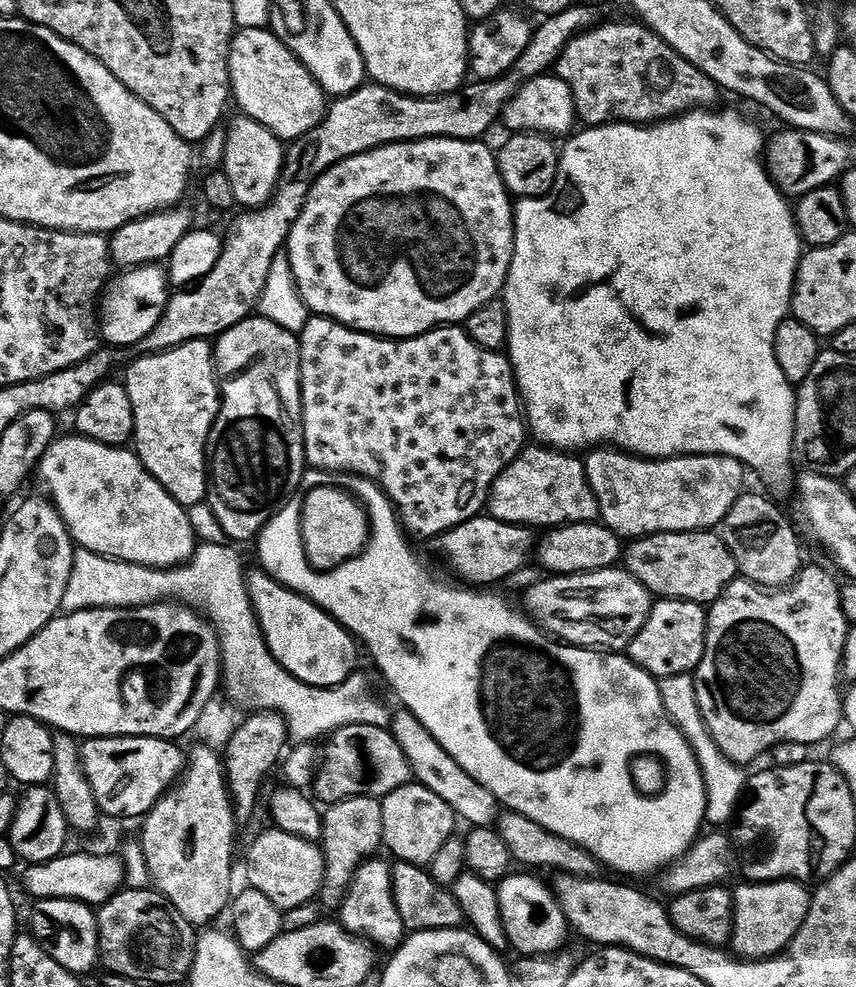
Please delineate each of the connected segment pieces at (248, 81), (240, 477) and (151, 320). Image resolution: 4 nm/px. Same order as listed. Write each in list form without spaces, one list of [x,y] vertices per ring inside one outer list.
[[[242,28],[232,37],[230,58],[228,59],[231,95],[234,104],[245,116],[262,122],[271,132],[284,142],[295,142],[307,134],[314,126],[318,126],[326,111],[326,94],[321,90],[320,83],[302,66],[300,59],[295,56],[284,41],[268,28]]]
[[[256,314],[218,337],[214,344],[214,359],[222,399],[220,412],[216,416],[216,421],[212,427],[212,439],[210,441],[210,480],[214,485],[215,496],[217,492],[216,501],[214,501],[214,496],[211,504],[213,503],[212,508],[216,511],[216,516],[220,519],[225,534],[229,536],[225,536],[229,541],[255,541],[259,537],[261,528],[267,524],[269,518],[299,492],[300,483],[304,481],[306,461],[304,458],[304,405],[300,403],[300,342],[297,333],[288,332],[282,326],[270,322],[265,316]]]
[[[160,266],[130,268],[116,275],[109,279],[102,293],[98,305],[98,319],[103,343],[121,350],[120,348],[126,348],[130,344],[139,346],[146,334],[150,334],[150,330],[158,326],[168,305],[170,285],[167,271]]]

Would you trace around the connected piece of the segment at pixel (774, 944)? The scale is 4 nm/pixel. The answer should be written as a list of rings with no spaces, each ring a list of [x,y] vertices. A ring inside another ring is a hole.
[[[770,880],[766,884],[744,882],[741,885],[740,889],[735,889],[732,898],[731,951],[741,960],[766,960],[778,955],[798,934],[802,922],[806,922],[806,914],[812,905],[809,885],[801,884],[798,880]]]

